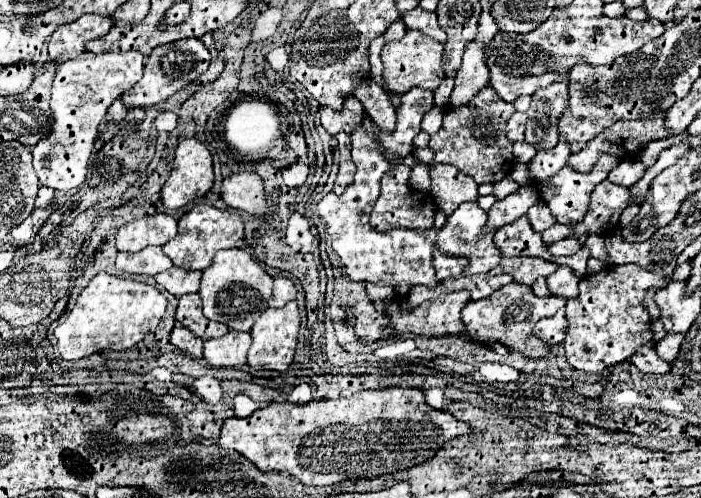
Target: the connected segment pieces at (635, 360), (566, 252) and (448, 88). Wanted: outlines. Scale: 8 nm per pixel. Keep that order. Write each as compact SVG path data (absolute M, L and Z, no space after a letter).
M641 346L633 354L633 358L629 358L629 362L635 364L641 372L649 372L649 374L665 374L665 372L671 370L671 366L665 360L661 360L657 356L657 352L649 346Z
M571 236L571 238L563 238L563 240L555 242L555 244L551 244L551 246L549 246L549 252L551 252L553 256L571 256L571 254L575 254L579 248L581 248L581 246L579 246L579 240Z
M443 78L441 86L435 90L435 104L441 108L447 106L451 92L453 92L453 78Z

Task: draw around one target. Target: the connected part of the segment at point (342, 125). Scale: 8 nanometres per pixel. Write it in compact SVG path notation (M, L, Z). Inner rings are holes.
M349 96L345 100L345 108L341 112L333 112L329 108L321 110L321 124L325 126L325 130L335 136L339 132L347 132L353 134L353 128L357 128L357 124L361 124L363 120L363 106L357 102L355 96Z

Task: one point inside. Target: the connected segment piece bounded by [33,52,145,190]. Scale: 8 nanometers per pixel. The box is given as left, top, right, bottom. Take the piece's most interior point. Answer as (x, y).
(84, 88)

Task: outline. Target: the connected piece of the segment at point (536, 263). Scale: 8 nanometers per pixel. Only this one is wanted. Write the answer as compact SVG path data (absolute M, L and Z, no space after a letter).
M503 258L501 266L501 274L511 274L515 282L525 286L531 286L539 276L547 278L557 270L557 264L547 262L543 258Z

